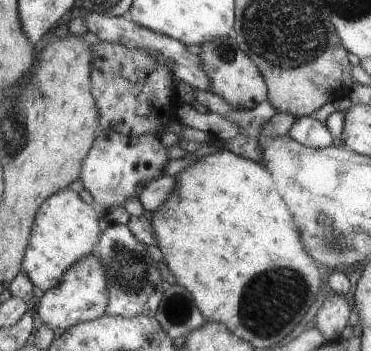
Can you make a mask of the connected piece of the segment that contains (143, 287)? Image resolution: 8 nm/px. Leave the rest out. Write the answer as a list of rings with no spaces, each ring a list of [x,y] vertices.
[[[111,224],[100,233],[96,242],[95,253],[99,262],[106,268],[106,288],[109,302],[104,314],[119,317],[135,317],[142,315],[154,317],[160,306],[162,286],[160,286],[160,272],[156,270],[156,263],[146,253],[146,245],[130,232],[126,225]]]

